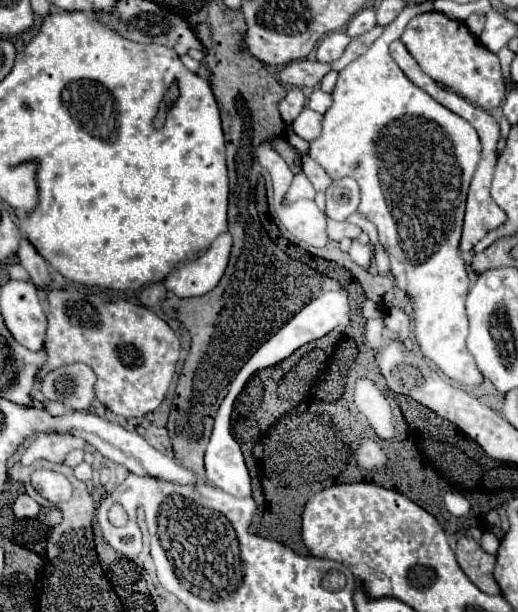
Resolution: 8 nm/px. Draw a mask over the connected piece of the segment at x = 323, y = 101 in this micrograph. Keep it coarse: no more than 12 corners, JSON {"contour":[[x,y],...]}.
{"contour":[[321,89],[315,90],[308,107],[324,113],[333,99]]}

